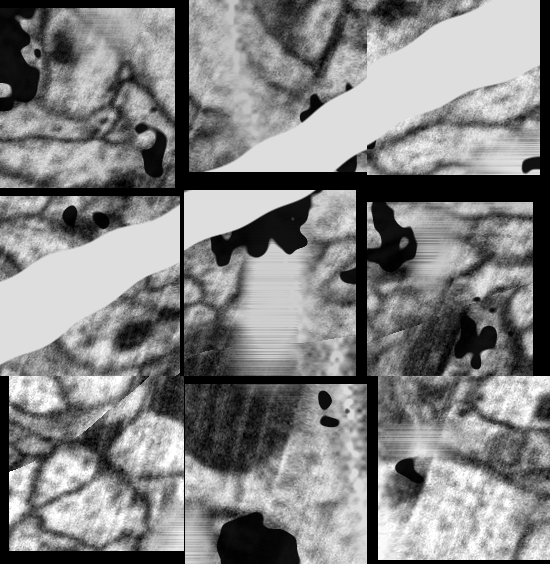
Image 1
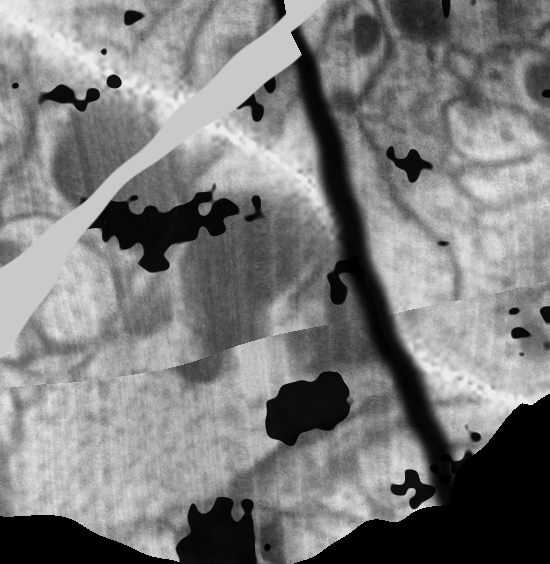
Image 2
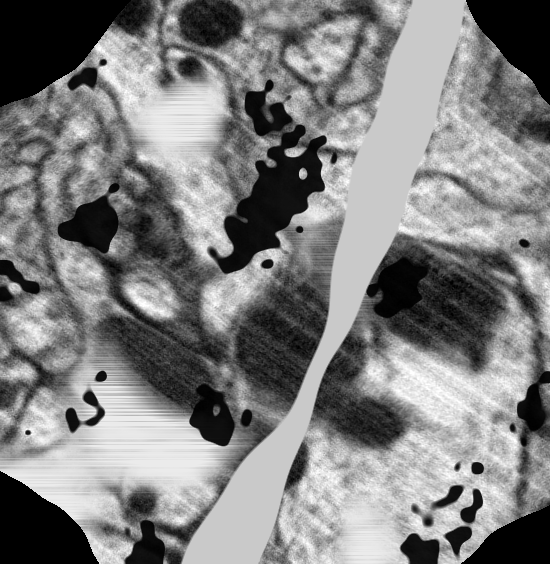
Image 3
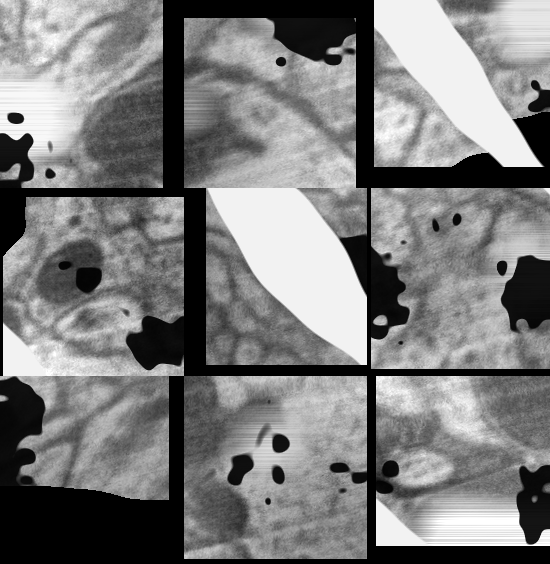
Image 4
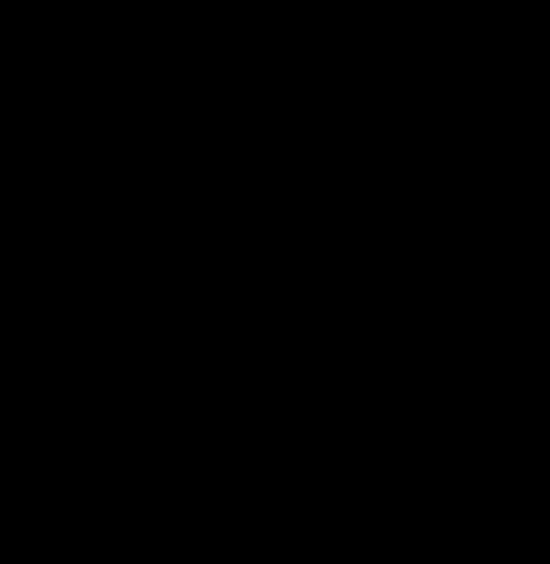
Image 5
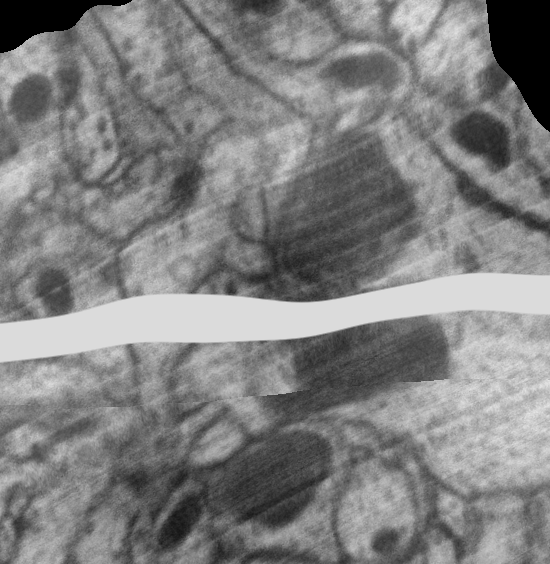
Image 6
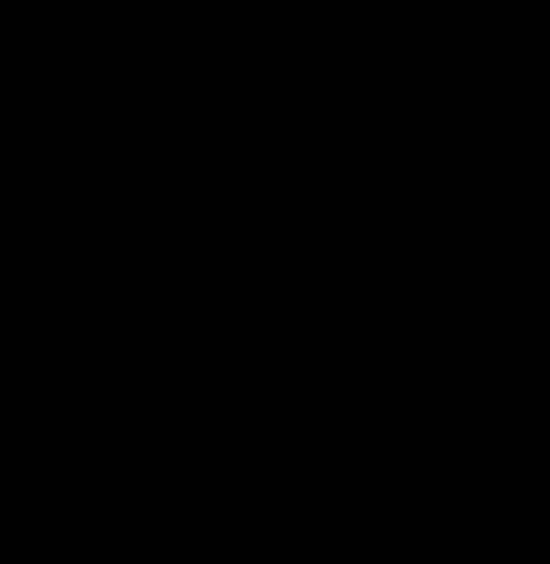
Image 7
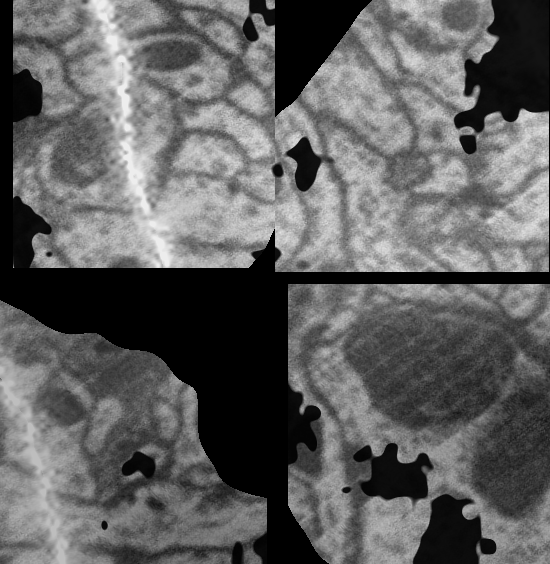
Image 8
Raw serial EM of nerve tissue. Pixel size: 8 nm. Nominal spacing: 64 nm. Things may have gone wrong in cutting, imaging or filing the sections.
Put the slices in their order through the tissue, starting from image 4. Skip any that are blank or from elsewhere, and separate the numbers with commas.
4, 3, 2, 6, 8, 1

